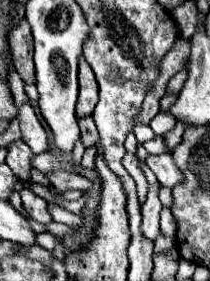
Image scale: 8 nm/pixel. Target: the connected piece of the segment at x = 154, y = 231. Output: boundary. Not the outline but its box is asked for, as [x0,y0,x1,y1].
[141,185,161,239]

